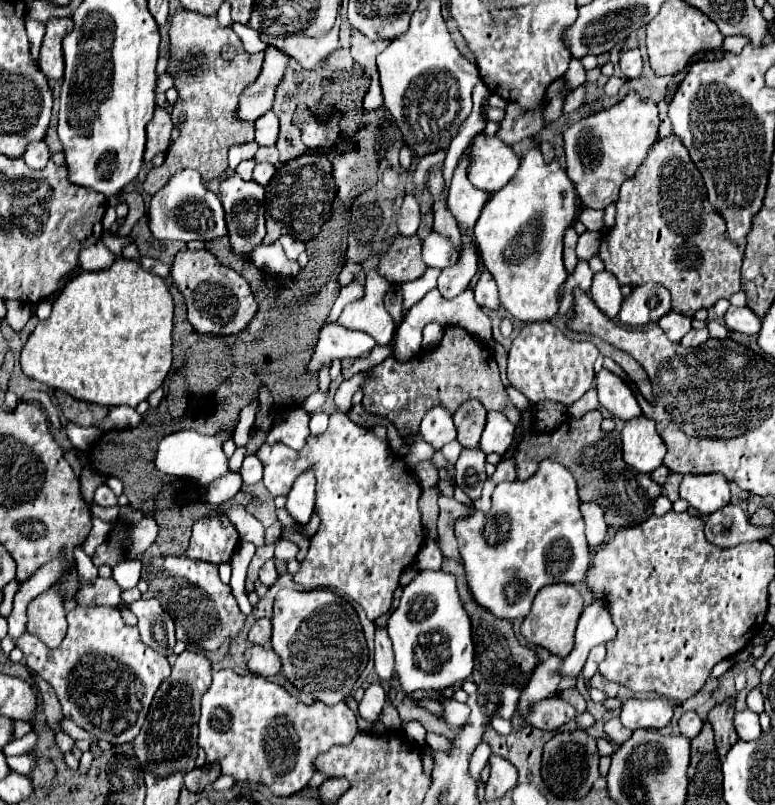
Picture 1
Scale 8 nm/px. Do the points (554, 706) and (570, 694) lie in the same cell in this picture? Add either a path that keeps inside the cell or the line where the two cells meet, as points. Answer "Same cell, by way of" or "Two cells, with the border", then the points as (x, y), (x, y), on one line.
Two cells, with the border (560, 695), (563, 699), (566, 699), (571, 705), (573, 705), (573, 707), (576, 707), (578, 714)

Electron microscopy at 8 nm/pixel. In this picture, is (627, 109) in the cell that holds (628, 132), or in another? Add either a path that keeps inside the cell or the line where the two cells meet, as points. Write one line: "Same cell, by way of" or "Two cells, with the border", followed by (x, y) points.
Same cell, by way of (628, 120)

